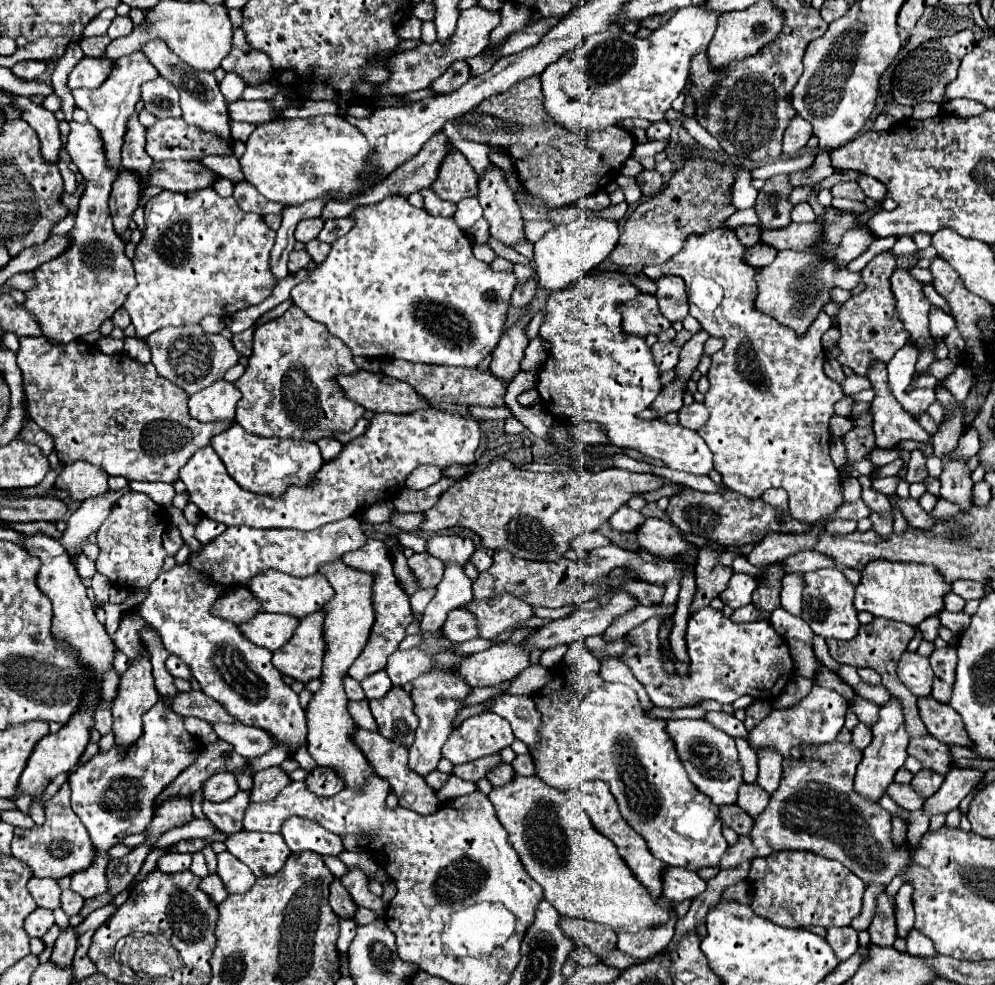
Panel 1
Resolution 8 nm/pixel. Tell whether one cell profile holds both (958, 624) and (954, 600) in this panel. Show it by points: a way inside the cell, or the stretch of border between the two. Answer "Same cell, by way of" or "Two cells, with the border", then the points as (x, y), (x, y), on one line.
Two cells, with the border (943, 610), (947, 610), (948, 612), (953, 613), (958, 613), (962, 611)

